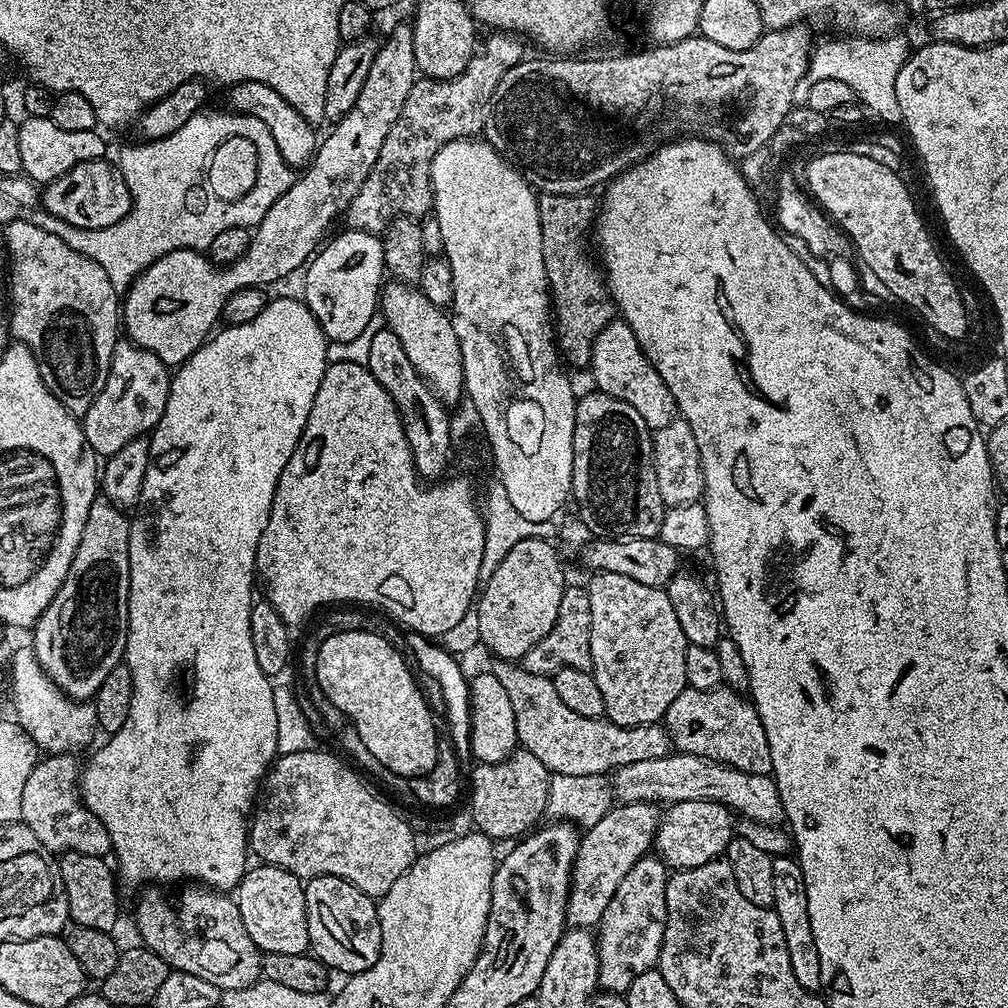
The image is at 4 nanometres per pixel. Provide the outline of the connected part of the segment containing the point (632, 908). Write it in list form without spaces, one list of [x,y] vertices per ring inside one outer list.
[[[641,856],[630,874],[618,882],[606,914],[602,914],[596,937],[599,987],[606,992],[627,993],[638,974],[653,971],[659,965],[662,938],[666,934],[666,886],[670,869],[659,856]]]

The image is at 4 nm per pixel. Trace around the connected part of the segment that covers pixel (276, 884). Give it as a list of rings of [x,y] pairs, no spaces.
[[[261,863],[256,867],[260,868],[252,866],[245,871],[234,892],[236,905],[242,914],[242,926],[246,926],[246,934],[250,934],[250,938],[261,953],[305,955],[309,951],[306,898],[304,897],[305,881],[286,870],[274,867],[272,864]]]

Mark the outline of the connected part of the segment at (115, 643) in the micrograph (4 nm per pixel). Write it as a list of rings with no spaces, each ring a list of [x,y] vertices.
[[[103,494],[97,495],[95,502],[90,506],[90,514],[86,514],[86,526],[82,526],[82,542],[78,542],[78,550],[74,554],[74,562],[70,562],[70,570],[66,574],[66,578],[62,582],[58,594],[54,594],[50,606],[46,606],[46,610],[37,618],[34,627],[31,629],[30,635],[32,635],[32,641],[30,641],[30,647],[32,651],[36,653],[42,670],[67,694],[67,696],[72,697],[73,700],[81,702],[91,701],[93,697],[95,697],[98,686],[102,686],[102,681],[106,678],[106,674],[110,674],[110,670],[114,670],[114,666],[118,666],[124,660],[124,647],[126,646],[126,638],[128,637],[131,529],[132,526],[125,509],[119,508],[116,504],[112,503],[107,496]]]

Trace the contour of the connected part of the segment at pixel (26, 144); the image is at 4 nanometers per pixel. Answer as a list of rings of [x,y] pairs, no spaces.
[[[28,116],[24,118],[24,121],[21,119],[18,124],[18,147],[22,157],[20,172],[37,185],[46,186],[54,178],[66,174],[66,170],[70,170],[82,162],[99,160],[105,155],[105,152],[104,140],[98,133],[99,131],[96,130],[62,130],[62,126],[54,123],[51,116]]]

